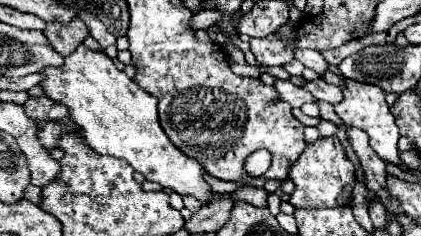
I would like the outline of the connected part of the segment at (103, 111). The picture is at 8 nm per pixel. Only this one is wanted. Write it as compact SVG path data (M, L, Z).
M83 44L75 48L69 56L65 56L63 66L47 66L41 70L45 80L41 82L41 88L47 98L51 98L57 104L63 104L69 110L69 118L77 124L79 134L85 138L85 142L97 152L97 154L107 154L115 156L121 160L127 160L135 172L141 172L147 180L161 184L163 188L171 188L177 194L185 196L191 194L195 196L201 204L209 202L211 188L203 180L203 166L179 152L171 140L165 136L163 128L159 126L157 118L157 98L151 96L149 92L141 90L123 70L119 70L113 60L103 52L103 50L89 50Z

